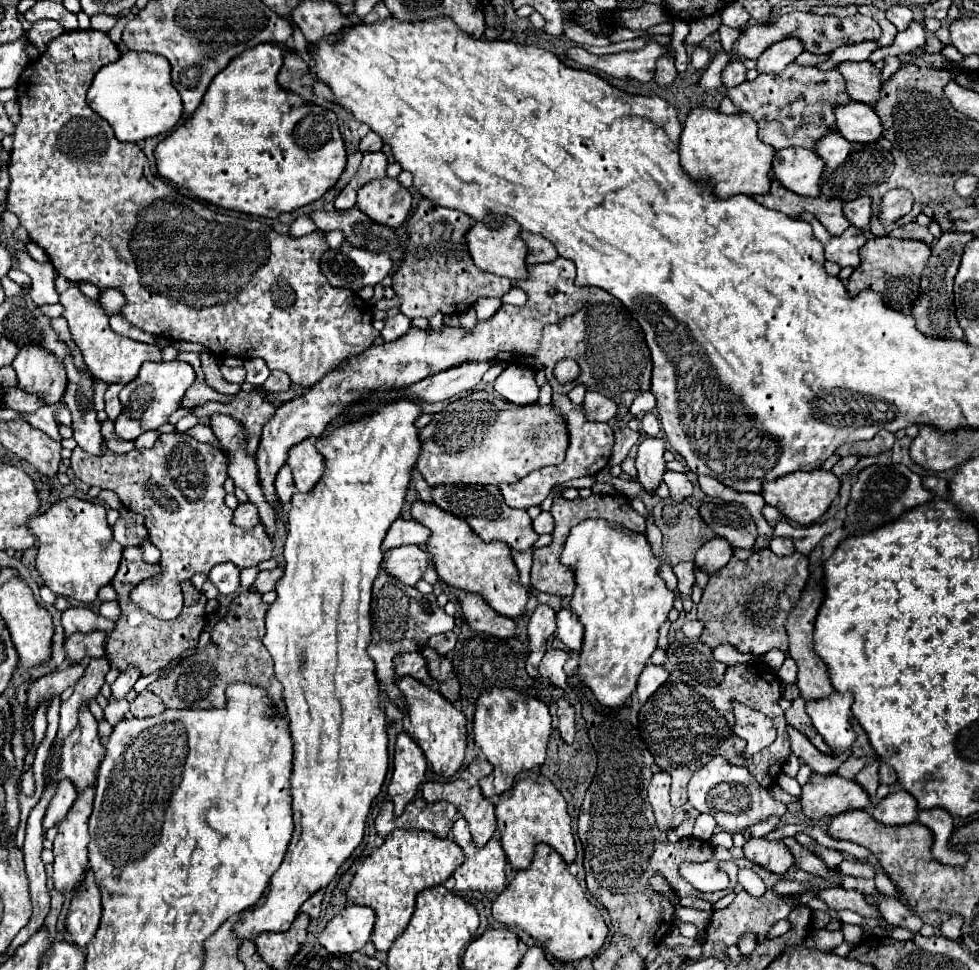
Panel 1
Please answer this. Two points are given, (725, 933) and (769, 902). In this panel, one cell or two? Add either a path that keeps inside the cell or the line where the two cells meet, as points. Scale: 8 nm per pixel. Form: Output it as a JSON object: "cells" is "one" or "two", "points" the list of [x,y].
{"cells":"one","points":[[731,930],[745,912]]}

